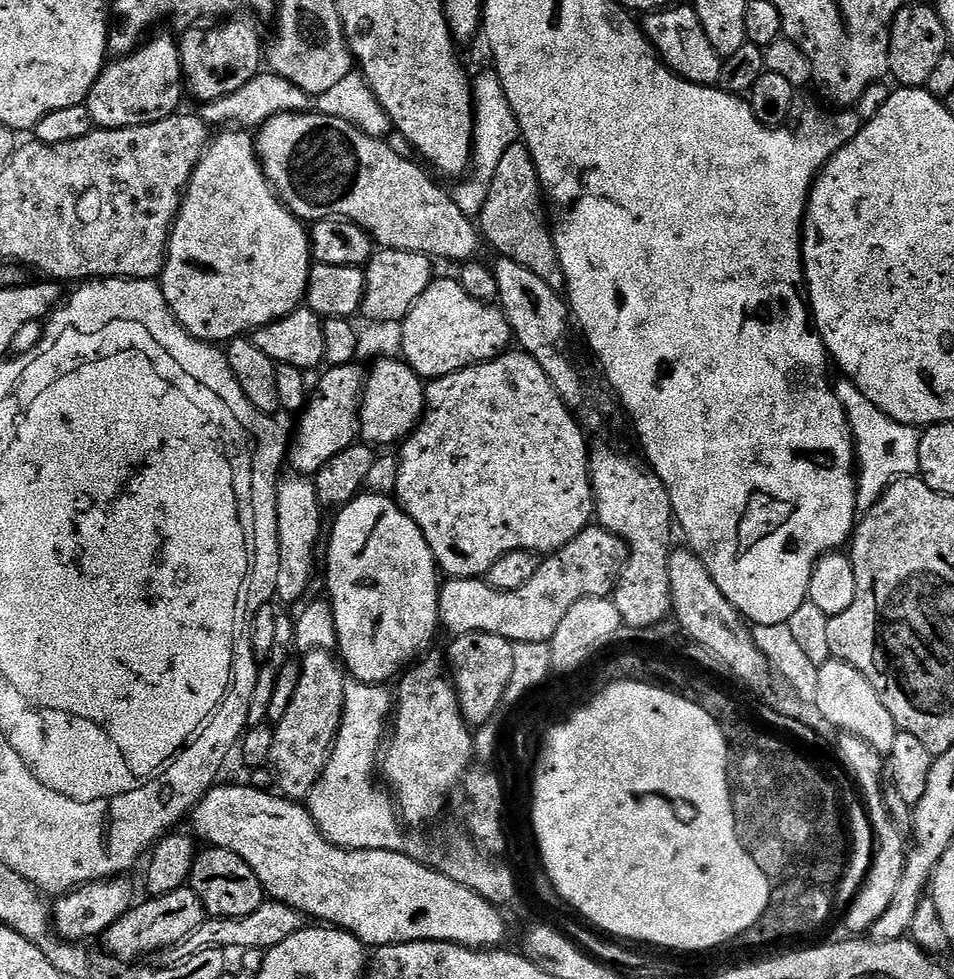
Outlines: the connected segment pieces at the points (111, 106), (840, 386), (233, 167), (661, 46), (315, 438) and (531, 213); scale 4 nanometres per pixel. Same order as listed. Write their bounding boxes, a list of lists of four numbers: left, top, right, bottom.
[[86,36,185,129],[834,379,921,513],[158,130,313,342],[642,6,724,85],[290,362,366,477],[478,142,567,291]]

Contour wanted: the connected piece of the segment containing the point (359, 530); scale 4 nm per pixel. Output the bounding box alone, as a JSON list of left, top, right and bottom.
[326,494,442,685]

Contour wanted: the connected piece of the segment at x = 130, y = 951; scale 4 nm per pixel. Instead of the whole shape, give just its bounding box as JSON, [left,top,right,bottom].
[102,886,206,960]

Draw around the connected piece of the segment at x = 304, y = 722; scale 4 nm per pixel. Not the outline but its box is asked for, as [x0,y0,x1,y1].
[271,649,346,802]

